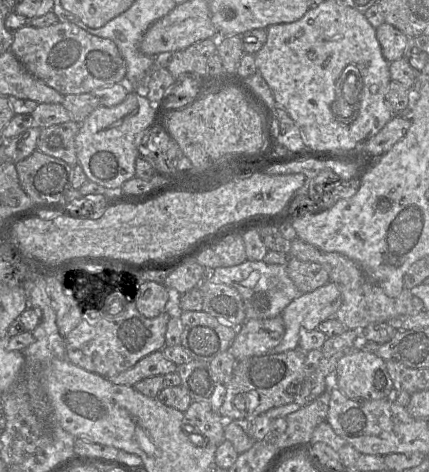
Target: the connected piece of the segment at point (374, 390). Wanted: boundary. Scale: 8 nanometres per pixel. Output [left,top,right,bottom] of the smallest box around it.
[336,348,394,399]

